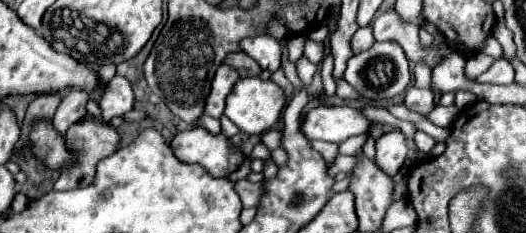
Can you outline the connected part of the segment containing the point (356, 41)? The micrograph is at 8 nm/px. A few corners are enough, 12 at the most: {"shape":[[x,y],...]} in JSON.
{"shape":[[361,27],[351,39],[353,53],[371,49],[373,29]]}

